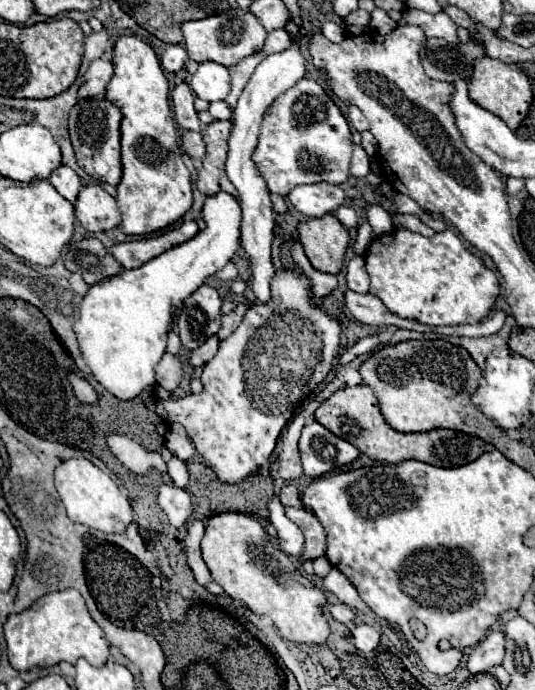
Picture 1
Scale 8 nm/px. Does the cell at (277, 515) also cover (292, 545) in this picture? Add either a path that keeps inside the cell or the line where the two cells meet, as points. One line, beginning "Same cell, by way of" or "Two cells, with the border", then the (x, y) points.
Same cell, by way of (292, 543)

